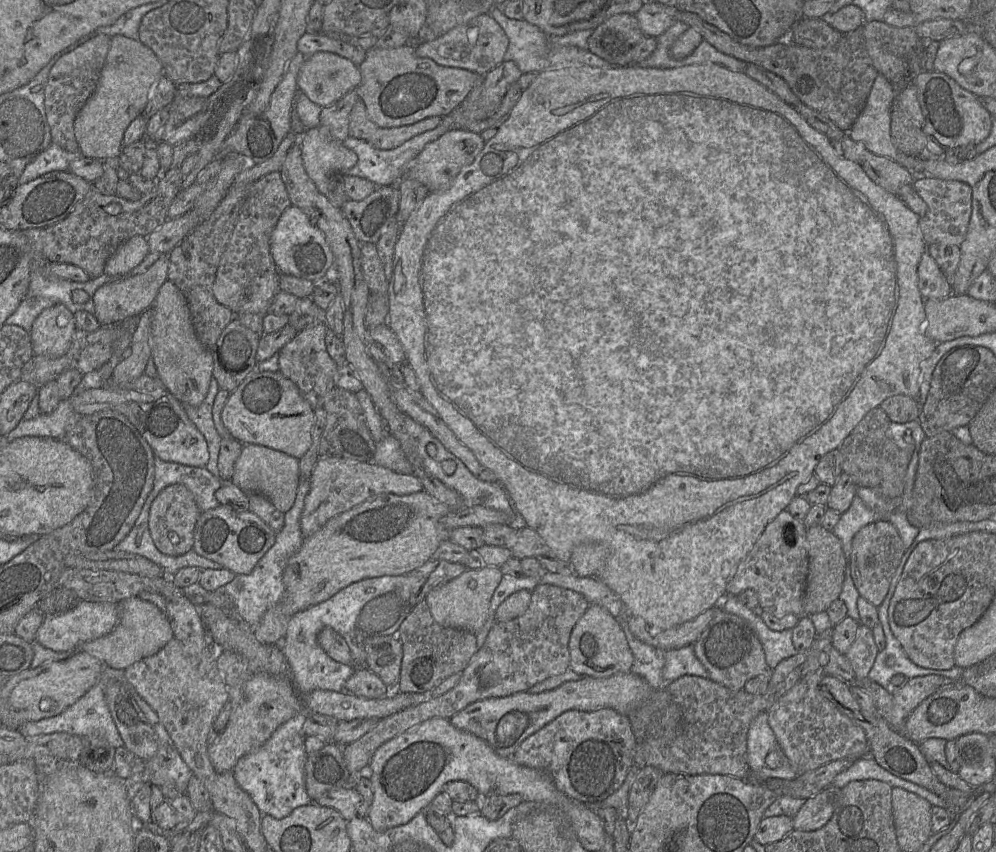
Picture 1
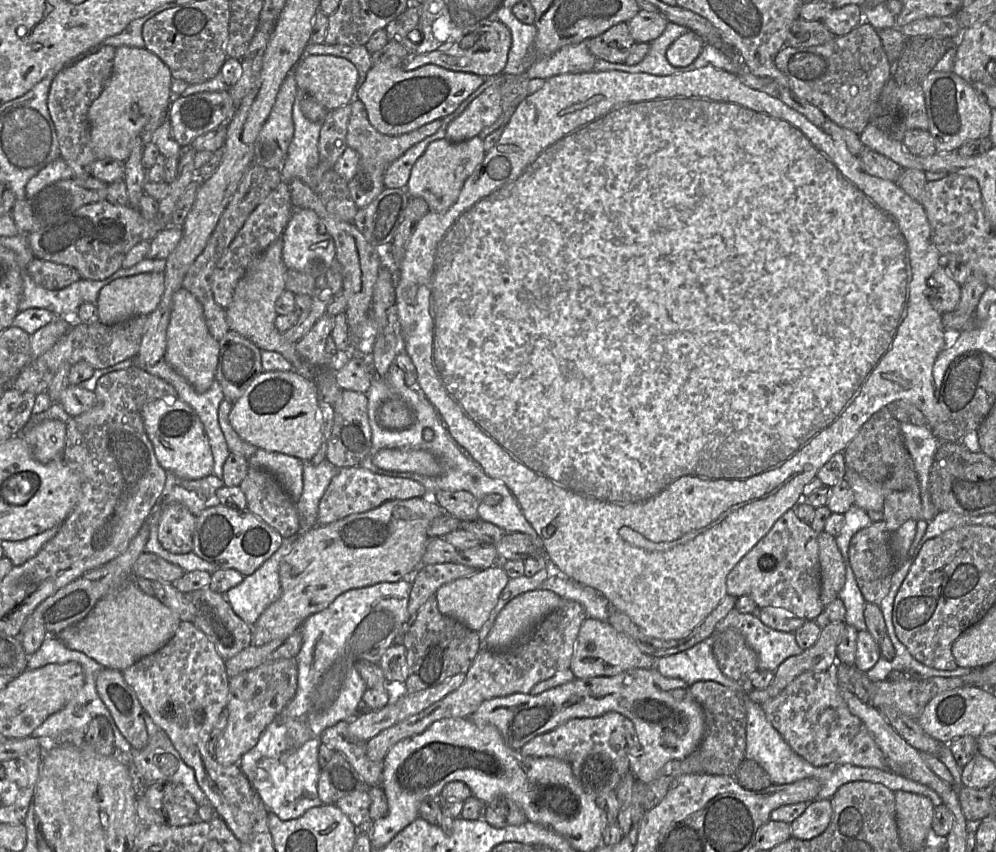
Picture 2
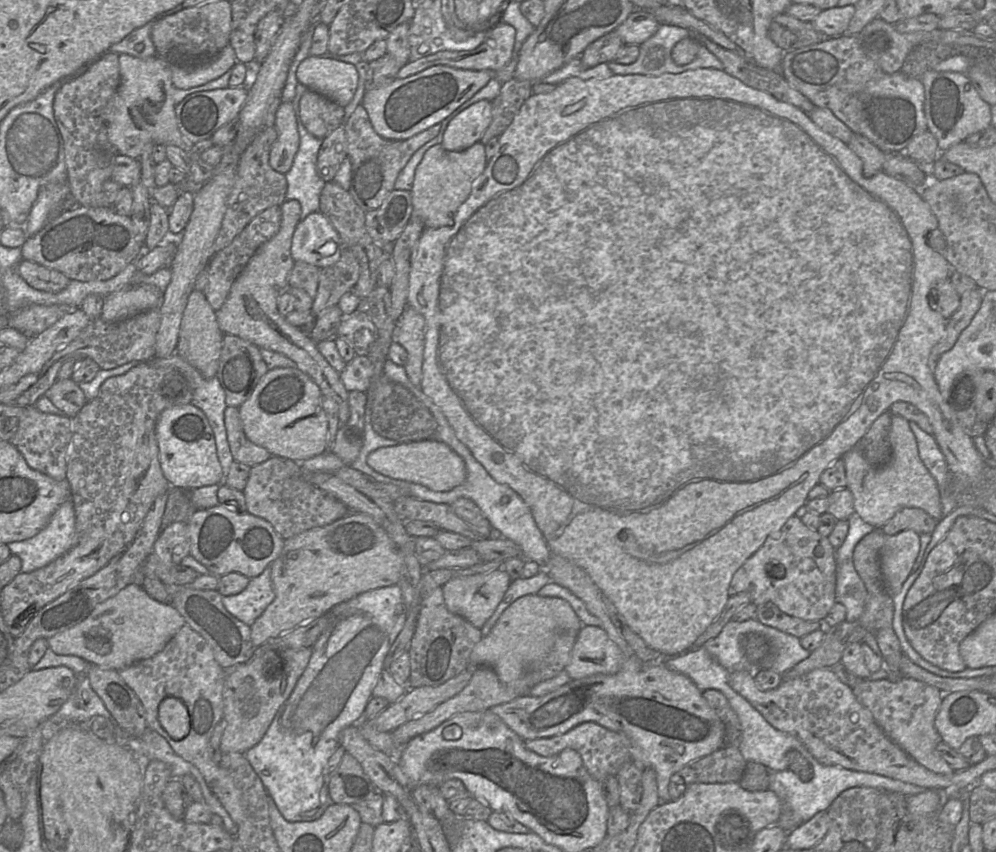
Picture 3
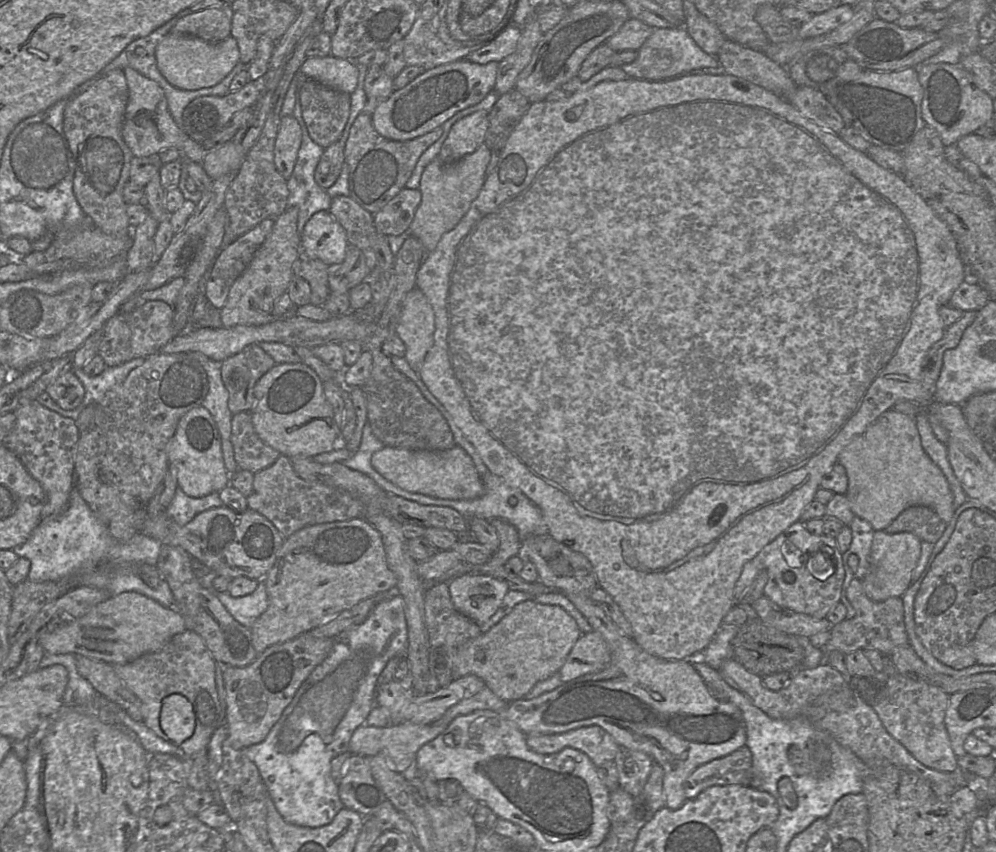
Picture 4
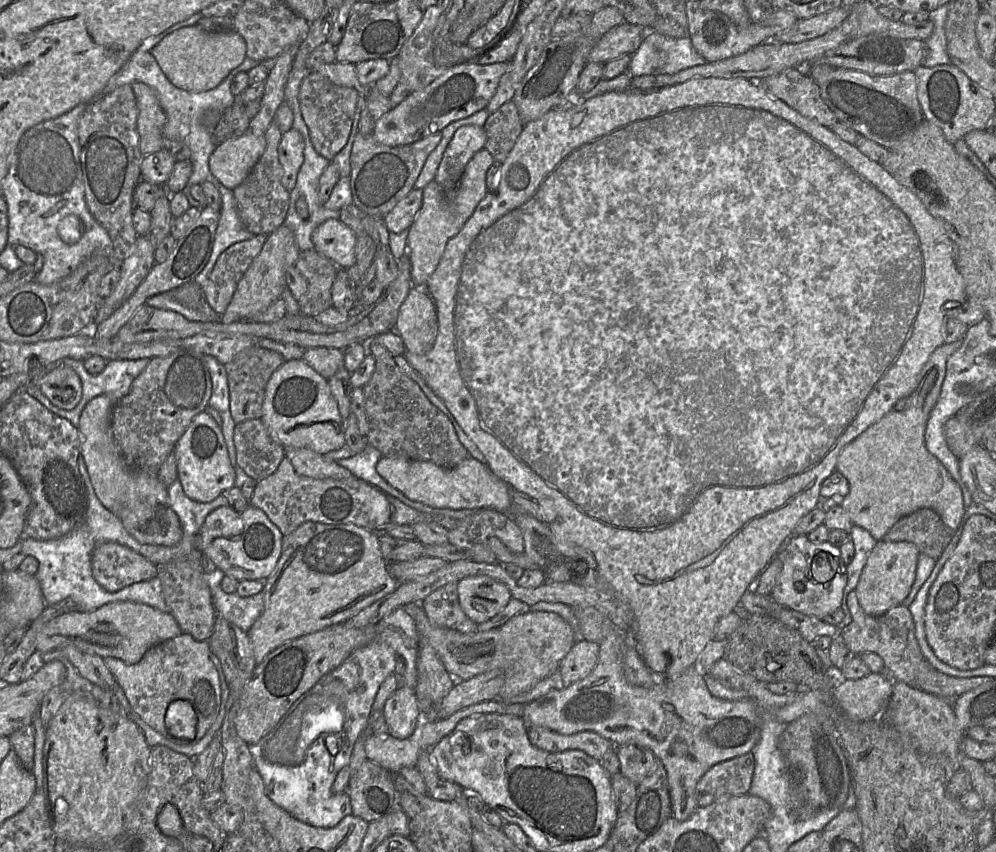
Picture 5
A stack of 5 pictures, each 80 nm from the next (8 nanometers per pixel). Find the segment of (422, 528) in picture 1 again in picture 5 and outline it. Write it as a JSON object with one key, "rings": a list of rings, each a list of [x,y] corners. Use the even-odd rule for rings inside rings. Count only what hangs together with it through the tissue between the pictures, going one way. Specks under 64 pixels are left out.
{"rings":[[[305,522],[282,540],[279,561],[264,581],[264,609],[247,632],[254,650],[256,665],[274,649],[288,641],[343,624],[361,610],[394,592],[398,581],[390,574],[381,550],[381,535],[354,524]]]}

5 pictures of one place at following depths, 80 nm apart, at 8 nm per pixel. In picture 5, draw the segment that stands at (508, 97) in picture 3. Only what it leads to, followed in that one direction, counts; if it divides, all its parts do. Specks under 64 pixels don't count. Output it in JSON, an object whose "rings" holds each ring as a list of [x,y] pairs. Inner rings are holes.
{"rings":[[[513,100],[504,103],[490,114],[484,125],[485,148],[494,160],[503,163],[519,138],[523,122]]]}

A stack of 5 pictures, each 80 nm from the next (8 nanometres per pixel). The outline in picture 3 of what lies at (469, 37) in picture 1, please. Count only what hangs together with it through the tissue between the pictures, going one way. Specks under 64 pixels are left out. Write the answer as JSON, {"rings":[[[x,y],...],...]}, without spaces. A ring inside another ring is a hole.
{"rings":[[[504,22],[491,32],[486,33],[484,41],[477,48],[469,51],[440,51],[414,61],[408,61],[399,69],[396,78],[404,79],[437,65],[446,65],[467,70],[490,70],[496,72],[513,58],[515,37],[515,28]]]}

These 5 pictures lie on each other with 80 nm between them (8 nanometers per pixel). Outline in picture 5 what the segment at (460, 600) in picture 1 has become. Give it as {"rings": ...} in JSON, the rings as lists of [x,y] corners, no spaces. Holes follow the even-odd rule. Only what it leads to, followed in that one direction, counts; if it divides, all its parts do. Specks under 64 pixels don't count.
{"rings":[[[472,576],[457,582],[459,604],[476,624],[497,615],[510,601],[508,587],[488,576]]]}

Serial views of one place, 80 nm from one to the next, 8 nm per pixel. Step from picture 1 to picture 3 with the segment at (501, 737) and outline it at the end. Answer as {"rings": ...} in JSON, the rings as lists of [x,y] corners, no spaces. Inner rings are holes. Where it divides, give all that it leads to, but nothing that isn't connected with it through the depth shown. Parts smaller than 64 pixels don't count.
{"rings":[[[552,553],[545,567],[541,568],[546,571],[550,582],[568,589],[583,601],[587,610],[601,621],[601,627],[609,638],[625,653],[625,660],[620,670],[614,674],[596,674],[571,680],[543,696],[520,696],[510,702],[494,706],[489,711],[499,716],[524,741],[564,734],[585,722],[594,722],[621,733],[629,740],[629,760],[643,769],[652,769],[656,774],[660,803],[670,801],[668,786],[671,776],[687,764],[720,749],[724,743],[724,723],[689,677],[668,669],[663,663],[645,664],[637,658],[612,624],[605,610],[603,595],[587,572],[569,560]]]}

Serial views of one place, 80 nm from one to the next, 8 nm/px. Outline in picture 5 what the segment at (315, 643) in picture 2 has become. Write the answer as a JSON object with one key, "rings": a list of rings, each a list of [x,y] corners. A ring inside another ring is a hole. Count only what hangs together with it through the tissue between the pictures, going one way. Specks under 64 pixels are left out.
{"rings":[[[403,607],[396,608],[390,614],[382,618],[376,623],[378,637],[369,645],[361,647],[353,651],[337,668],[324,675],[311,689],[302,694],[282,717],[278,724],[261,740],[249,745],[249,751],[252,755],[255,769],[262,777],[266,795],[277,806],[288,812],[297,820],[304,822],[310,826],[318,828],[333,828],[339,824],[339,822],[346,816],[352,815],[352,806],[350,798],[346,793],[335,794],[333,792],[333,784],[336,779],[337,773],[344,767],[349,766],[354,750],[355,743],[367,729],[369,718],[372,712],[375,697],[378,690],[384,680],[391,674],[395,673],[396,663],[398,658],[402,658],[404,648],[406,647],[406,628],[405,628],[405,616],[408,615],[407,611]]]}

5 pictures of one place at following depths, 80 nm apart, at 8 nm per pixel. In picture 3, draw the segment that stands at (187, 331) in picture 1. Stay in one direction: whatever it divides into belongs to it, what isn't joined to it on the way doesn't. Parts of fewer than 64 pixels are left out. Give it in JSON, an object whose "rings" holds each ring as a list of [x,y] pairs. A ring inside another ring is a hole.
{"rings":[[[192,291],[183,312],[175,354],[197,369],[204,378],[210,379],[218,370],[222,341],[223,333],[219,328],[216,312],[203,292]]]}

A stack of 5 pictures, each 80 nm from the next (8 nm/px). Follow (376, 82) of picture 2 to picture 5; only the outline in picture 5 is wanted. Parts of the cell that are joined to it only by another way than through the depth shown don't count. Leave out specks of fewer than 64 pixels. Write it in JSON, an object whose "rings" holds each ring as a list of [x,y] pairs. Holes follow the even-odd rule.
{"rings":[[[500,62],[487,65],[462,63],[449,68],[428,86],[411,92],[399,105],[385,113],[376,123],[374,138],[389,147],[412,144],[441,132],[454,121],[485,109],[508,67],[509,62]]]}

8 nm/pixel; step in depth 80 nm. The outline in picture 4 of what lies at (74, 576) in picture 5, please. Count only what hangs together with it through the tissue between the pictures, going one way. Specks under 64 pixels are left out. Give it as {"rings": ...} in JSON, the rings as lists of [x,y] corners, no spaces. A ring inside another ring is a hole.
{"rings":[[[75,487],[71,490],[67,506],[61,512],[43,518],[28,540],[12,550],[30,561],[28,579],[33,582],[56,581],[83,571],[78,583],[80,585],[104,589],[109,596],[137,592],[164,607],[174,608],[174,596],[165,579],[157,587],[151,588],[132,571],[120,566],[120,563],[156,565],[161,546],[161,542],[140,532],[125,543],[115,540],[106,523],[91,510]]]}

